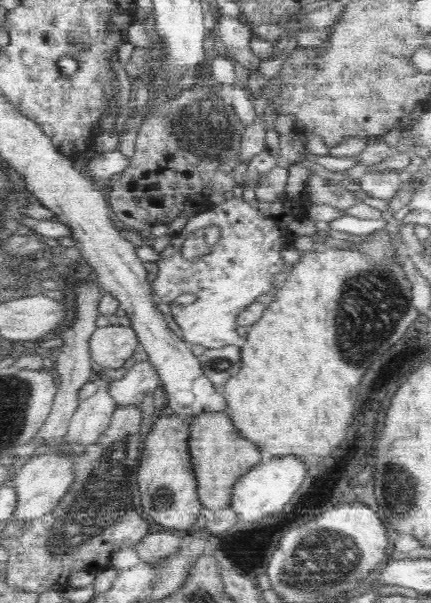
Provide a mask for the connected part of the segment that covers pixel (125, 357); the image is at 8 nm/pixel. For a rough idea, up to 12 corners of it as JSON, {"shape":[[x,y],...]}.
{"shape":[[98,327],[89,339],[96,370],[128,366],[132,327]]}

